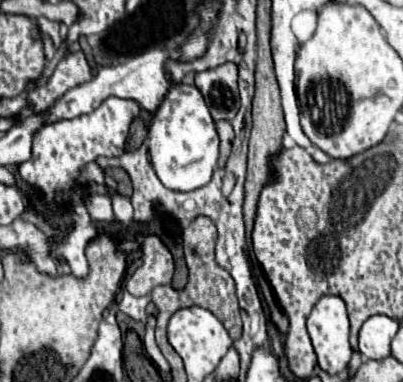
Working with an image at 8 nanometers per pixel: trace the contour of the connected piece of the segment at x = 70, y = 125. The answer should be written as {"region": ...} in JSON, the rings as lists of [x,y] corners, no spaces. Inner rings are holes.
{"region":[[[106,98],[100,108],[86,116],[42,126],[32,142],[32,160],[20,166],[20,178],[24,182],[34,182],[44,200],[52,202],[54,192],[74,186],[74,178],[78,176],[82,166],[94,162],[98,156],[114,158],[124,152],[128,128],[138,114],[138,102],[130,102],[130,98]]]}

